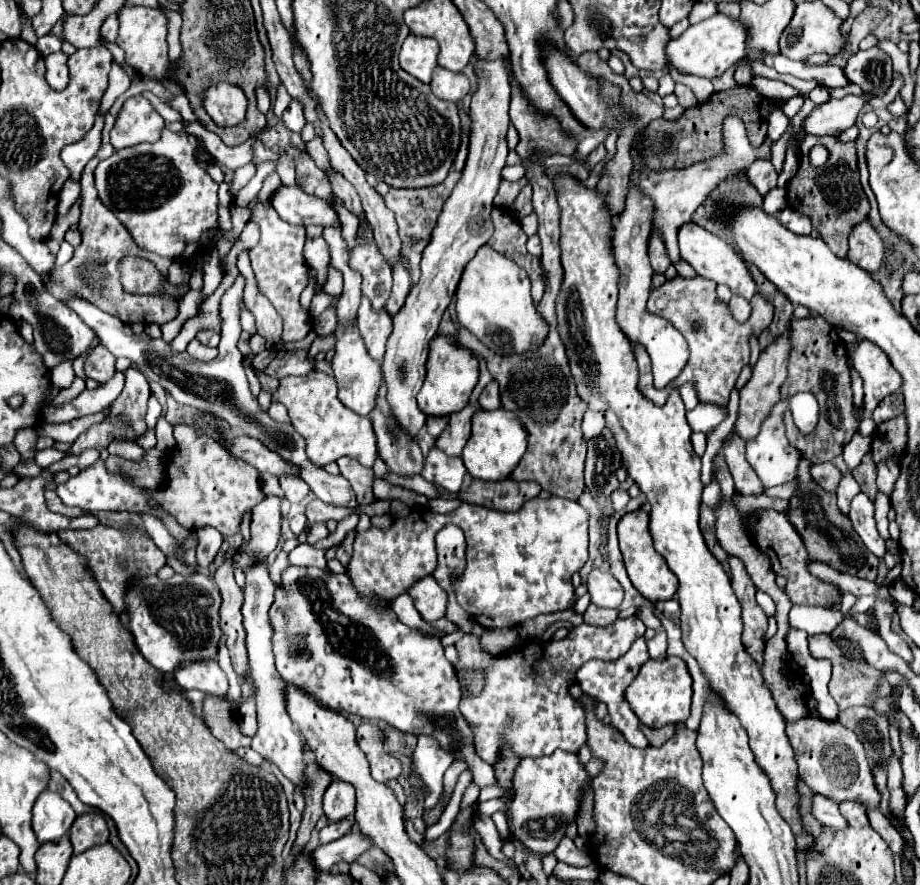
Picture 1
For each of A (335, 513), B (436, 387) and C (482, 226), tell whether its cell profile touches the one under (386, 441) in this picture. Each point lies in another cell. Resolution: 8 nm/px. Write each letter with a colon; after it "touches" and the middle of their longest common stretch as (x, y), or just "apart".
A: apart
B: apart
C: touches (398, 426)

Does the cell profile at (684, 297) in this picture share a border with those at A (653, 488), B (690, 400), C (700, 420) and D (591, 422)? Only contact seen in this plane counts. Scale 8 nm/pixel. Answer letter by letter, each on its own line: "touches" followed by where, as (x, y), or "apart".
A: touches (638, 380)
B: touches (694, 389)
C: touches (713, 403)
D: apart

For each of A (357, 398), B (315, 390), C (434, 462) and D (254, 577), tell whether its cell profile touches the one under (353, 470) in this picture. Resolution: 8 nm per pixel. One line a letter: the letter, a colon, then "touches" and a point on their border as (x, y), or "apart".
A: apart
B: touches (355, 459)
C: apart
D: apart

